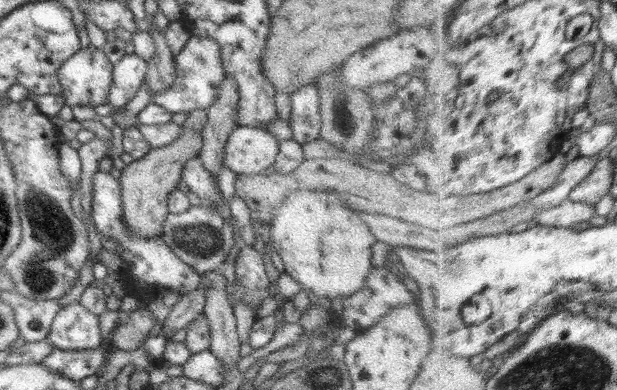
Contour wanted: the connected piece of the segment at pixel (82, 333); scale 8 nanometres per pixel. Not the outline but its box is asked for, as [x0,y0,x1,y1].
[47,303,101,351]

